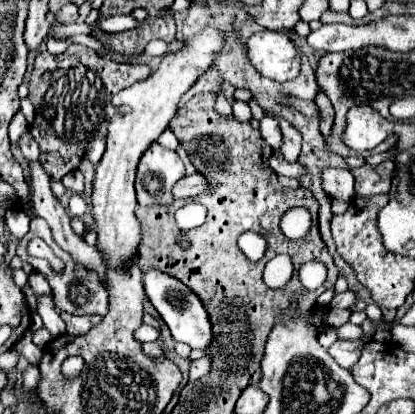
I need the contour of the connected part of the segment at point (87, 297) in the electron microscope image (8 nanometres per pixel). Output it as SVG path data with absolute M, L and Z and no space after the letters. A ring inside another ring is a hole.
M33 218L31 220L31 228L27 232L27 236L23 236L23 240L19 240L17 244L17 256L23 260L23 262L29 262L37 272L45 274L45 278L49 280L51 284L51 290L53 290L53 300L55 300L55 306L59 310L65 310L65 312L71 312L71 314L97 314L97 316L105 316L107 314L107 308L109 308L109 300L107 300L107 290L103 290L103 286L99 286L99 278L95 278L95 274L91 274L89 270L83 270L83 266L75 264L73 258L69 254L65 254L63 250L59 250L59 246L53 242L53 236L51 236L51 230L47 226L47 222L43 222L41 218ZM31 238L43 238L51 250L65 262L65 270L63 274L55 274L51 268L49 268L49 262L43 260L43 258L31 258L27 254L27 248L25 244L31 240Z

